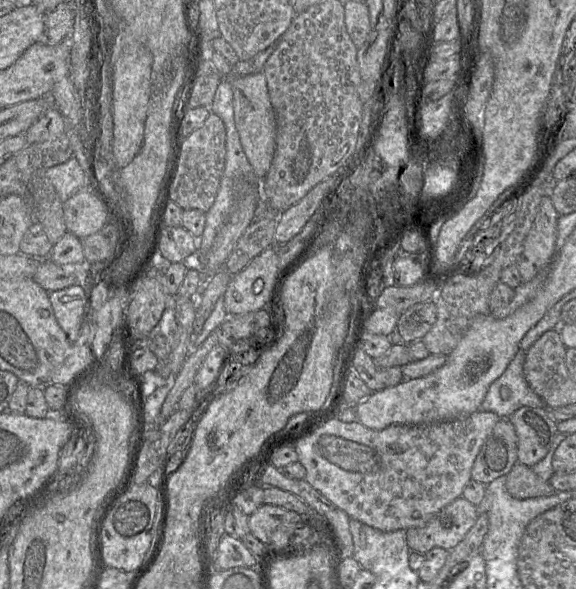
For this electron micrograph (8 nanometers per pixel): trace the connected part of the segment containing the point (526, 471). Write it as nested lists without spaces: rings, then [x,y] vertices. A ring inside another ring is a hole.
[[[518,462],[506,475],[505,487],[513,498],[519,500],[548,497],[557,492],[549,482],[540,479],[530,467]]]

